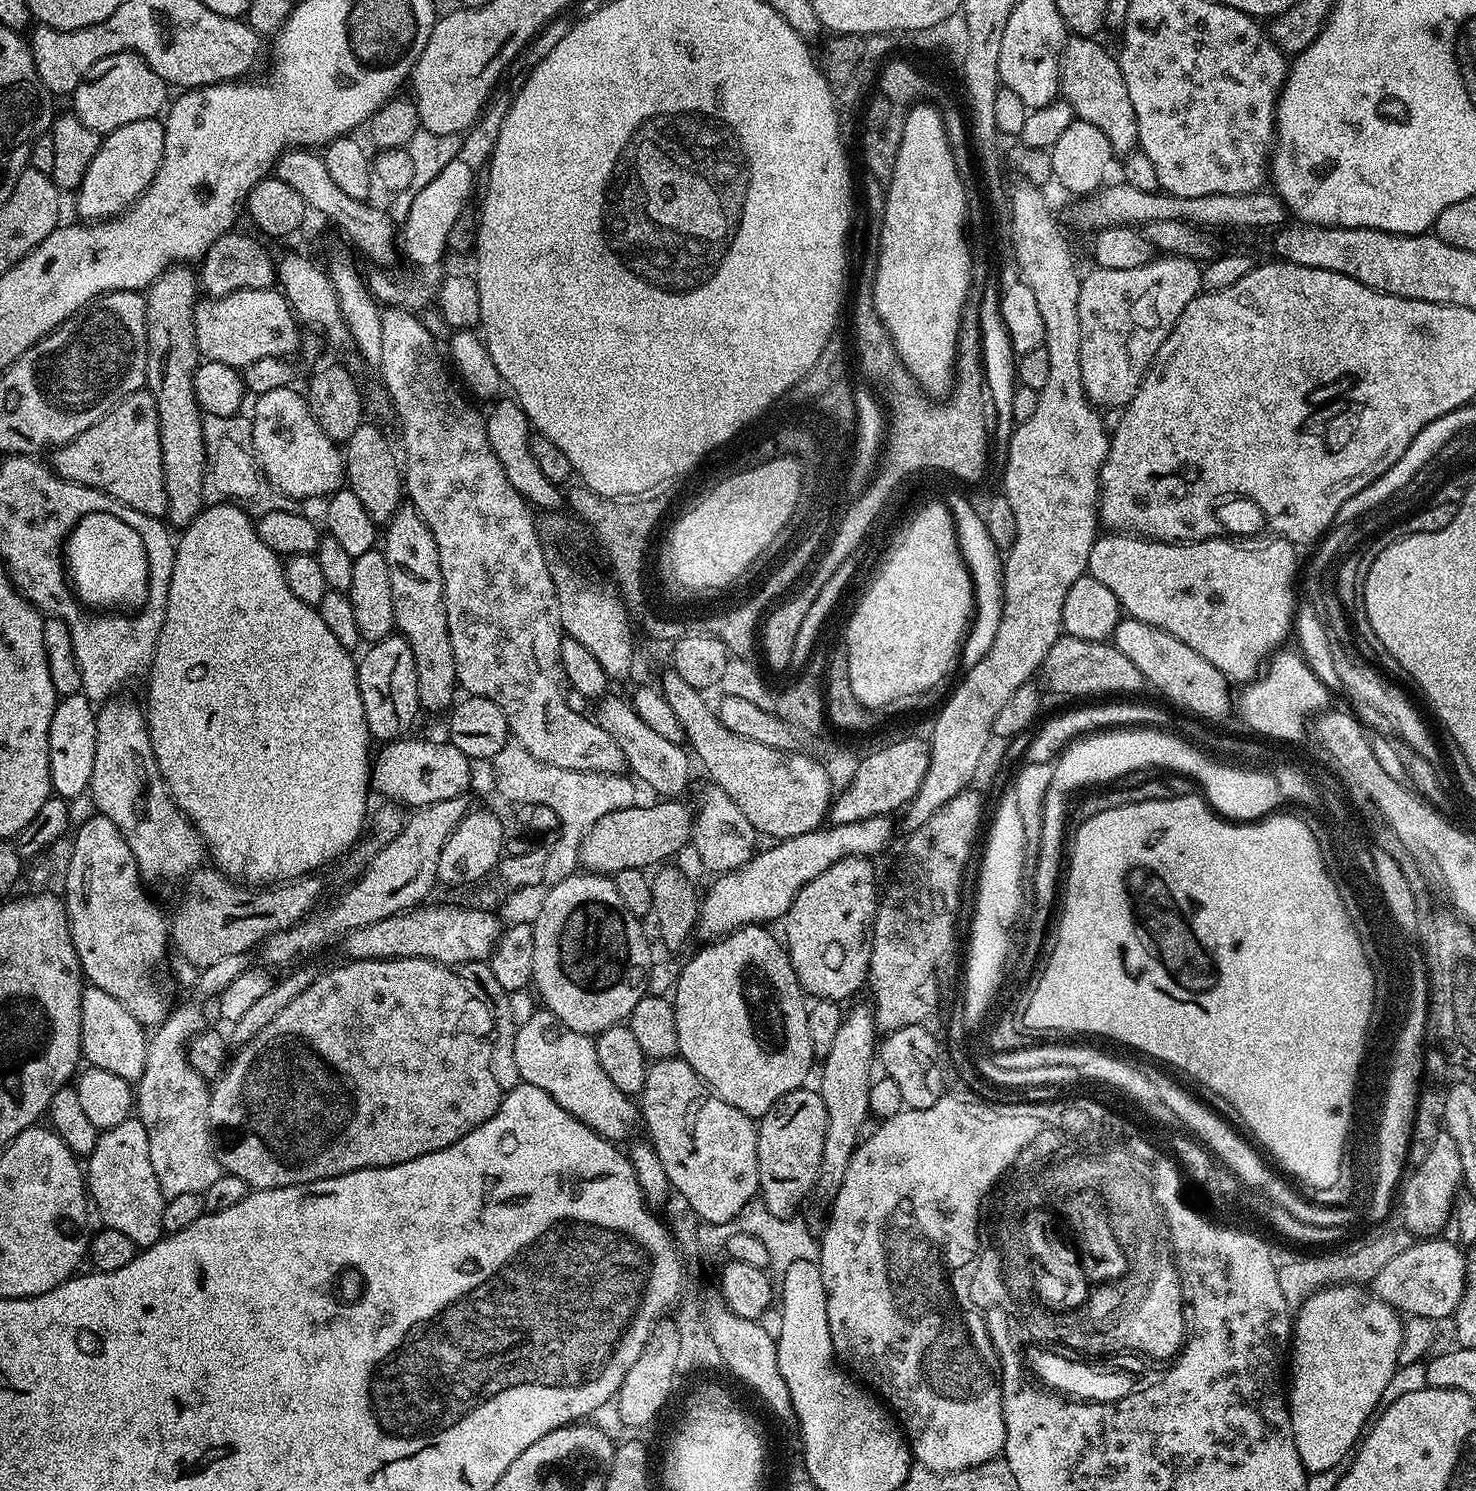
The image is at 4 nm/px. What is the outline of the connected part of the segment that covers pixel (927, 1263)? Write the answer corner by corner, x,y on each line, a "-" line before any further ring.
945,1094
934,1102
934,1106
929,1108
908,1108
900,1111
896,1116
885,1119
880,1124
881,1128
873,1136
865,1135
861,1139
860,1146
850,1158
846,1166
846,1182
842,1182
842,1190
838,1190
836,1201
832,1203
832,1210
827,1217
819,1237
819,1259
818,1263
822,1270
822,1282
826,1286
826,1314
830,1322
830,1338
832,1339
832,1350
836,1353
839,1363
843,1365
849,1373
855,1374
893,1413
899,1414
898,1423
907,1439
908,1447
917,1465
929,1468
932,1472
962,1472
970,1468
977,1468
979,1464
984,1464
988,1460
997,1459
1004,1450
1004,1411
1002,1410
1002,1398
1000,1397
1000,1385
997,1377
988,1373
988,1364
984,1360
977,1363
972,1356
971,1349
974,1347
970,1336
962,1334
960,1324
958,1328
952,1328
954,1336
946,1334
938,1338
940,1344
928,1344
928,1330
932,1330
932,1322
928,1324
928,1314
924,1312
926,1308
926,1298
936,1296
938,1288
932,1288
934,1284
934,1274
938,1274
936,1266
936,1252
932,1252
929,1244
924,1244
924,1239
920,1232
916,1232
916,1216
948,1216
952,1208
977,1208
982,1202
980,1194
988,1188
989,1181
993,1180
997,1172
1012,1160
1015,1152
1019,1151
1019,1145
1027,1144
1033,1133
1040,1128
1042,1117
1042,1104
1005,1104
1003,1102
989,1102
975,1095
952,1096

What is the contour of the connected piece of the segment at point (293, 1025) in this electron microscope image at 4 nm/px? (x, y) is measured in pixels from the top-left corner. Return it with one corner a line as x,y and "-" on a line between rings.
397,956
394,960
352,960
333,972
325,971
270,1026
243,1045
240,1053
231,1057
224,1075
211,1085
208,1097
208,1127
212,1130
212,1146
220,1167
227,1175
242,1178
249,1189
285,1188
309,1184
341,1176
363,1168
388,1168
392,1164
422,1158
422,1154
449,1148
458,1138
470,1134
482,1122
500,1109
502,1093
494,1074
490,1074
490,1037
494,1032
492,1011
462,982
459,971
417,956

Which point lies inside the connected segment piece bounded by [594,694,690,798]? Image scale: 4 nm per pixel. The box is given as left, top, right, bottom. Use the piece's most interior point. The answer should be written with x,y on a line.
663,766

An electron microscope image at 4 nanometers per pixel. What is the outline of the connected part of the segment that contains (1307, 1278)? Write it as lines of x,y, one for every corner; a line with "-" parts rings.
1399,1226
1393,1232
1384,1232
1373,1240
1357,1246
1353,1252
1332,1252
1329,1256
1304,1256
1301,1260
1292,1260
1289,1264
1281,1263
1277,1267
1278,1286
1282,1286
1282,1295
1286,1297
1289,1309
1299,1309
1308,1301
1309,1296
1321,1286
1331,1286
1339,1282
1375,1281
1384,1266
1389,1265
1404,1250
1409,1250
1414,1237
1407,1227

